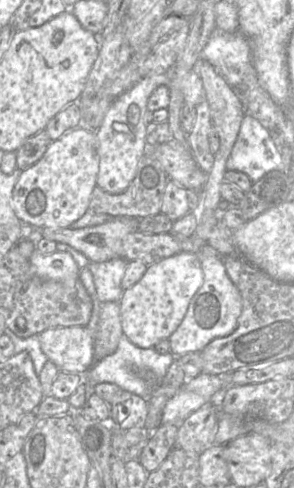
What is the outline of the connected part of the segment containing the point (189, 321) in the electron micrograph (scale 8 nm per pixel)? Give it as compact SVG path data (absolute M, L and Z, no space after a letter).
M208 244L204 245L197 254L204 282L191 299L182 322L169 337L171 353L175 357L189 352L201 352L214 339L230 335L235 330L242 312L240 291L226 272L223 257Z

